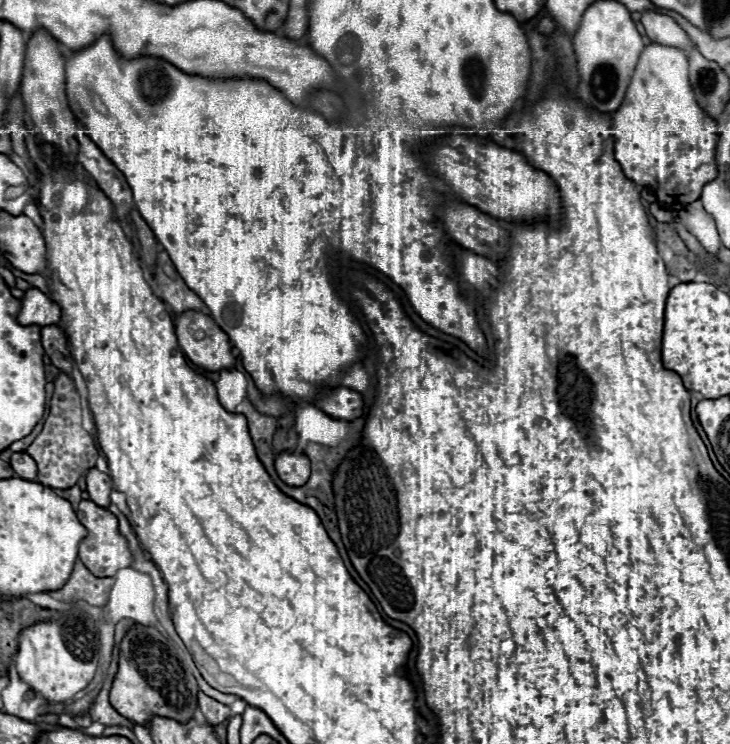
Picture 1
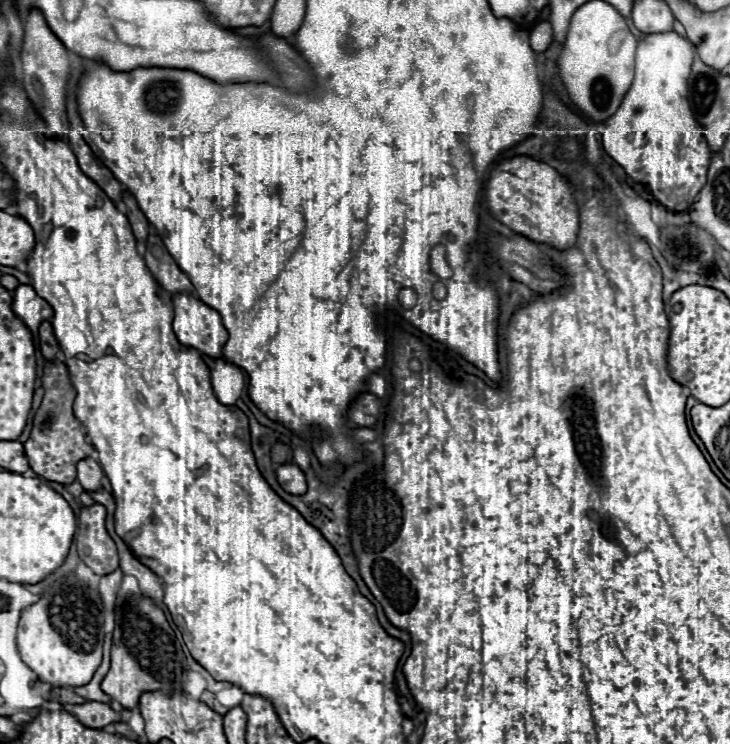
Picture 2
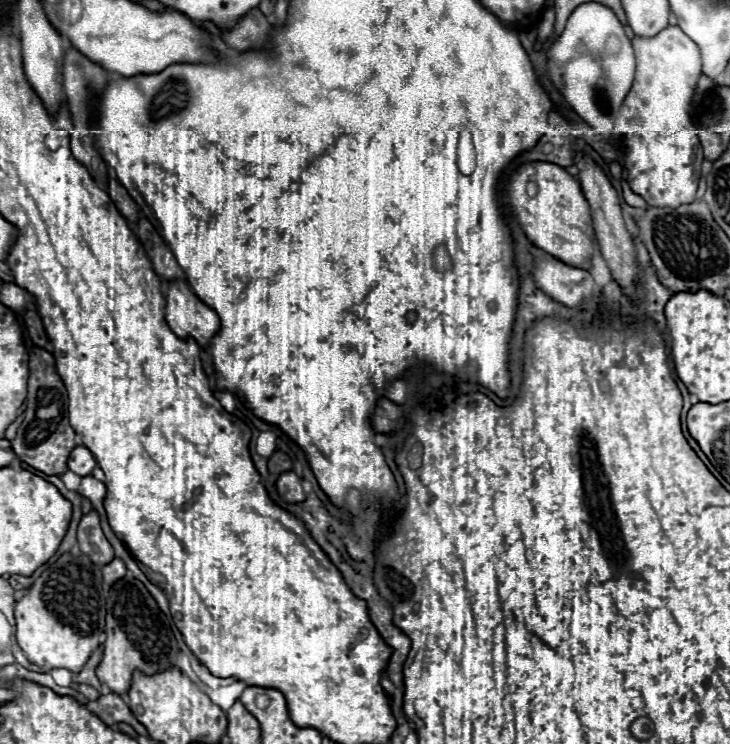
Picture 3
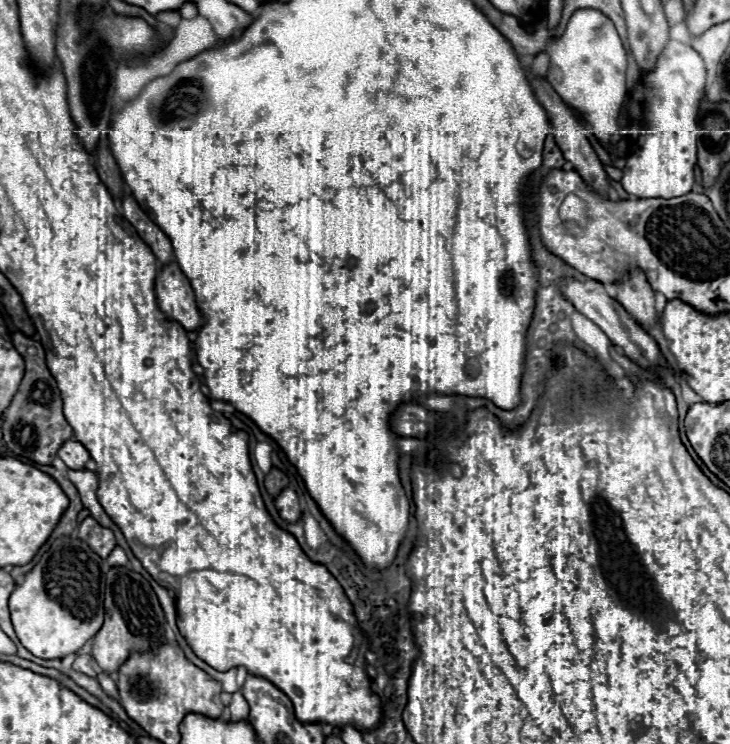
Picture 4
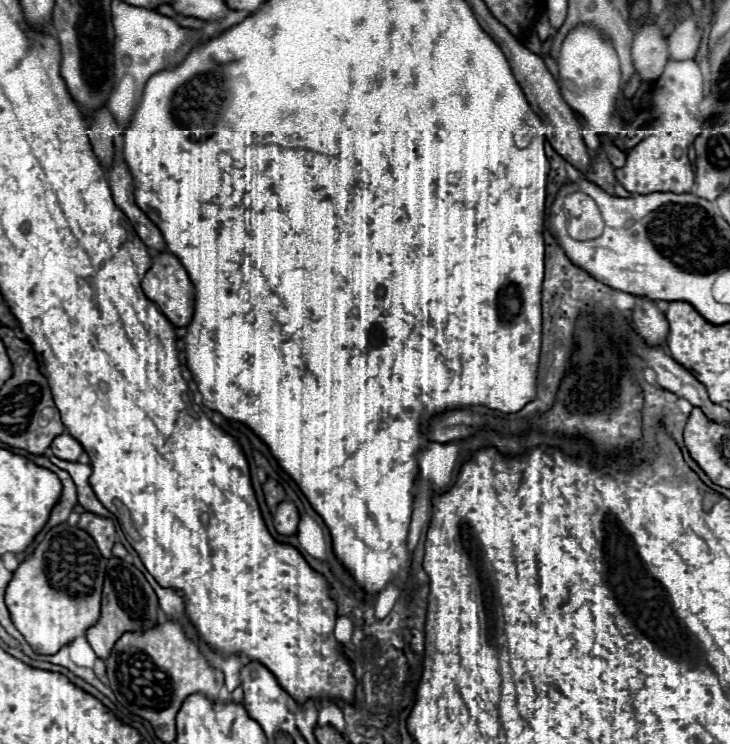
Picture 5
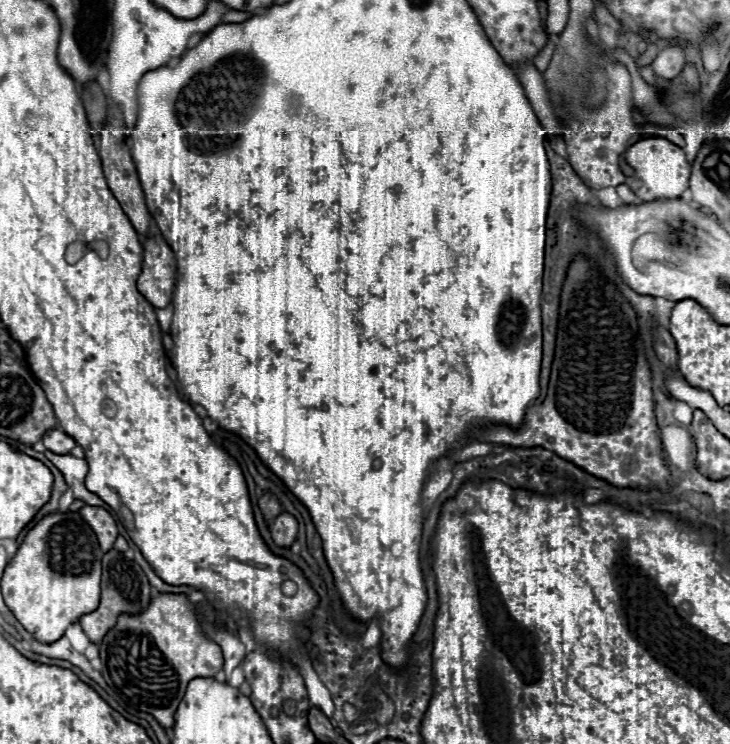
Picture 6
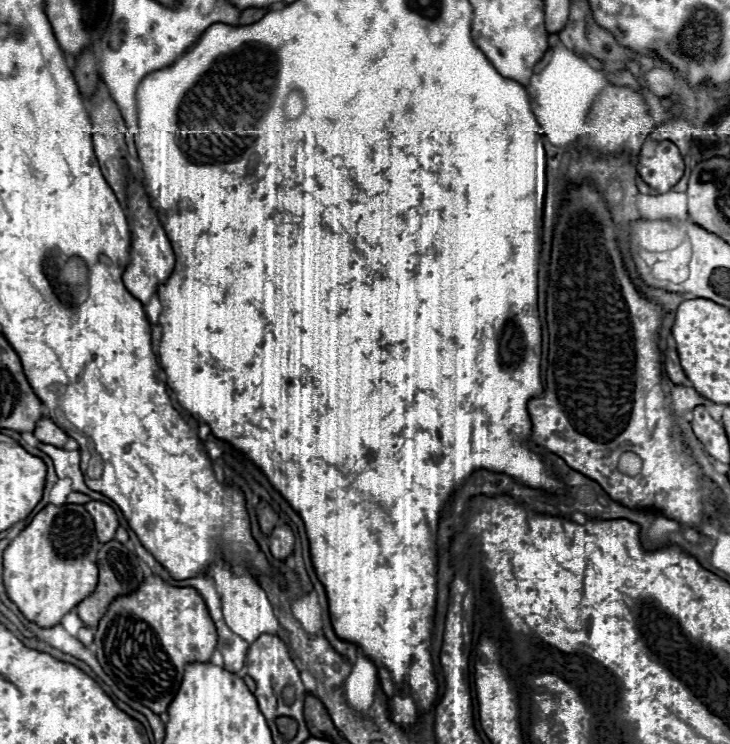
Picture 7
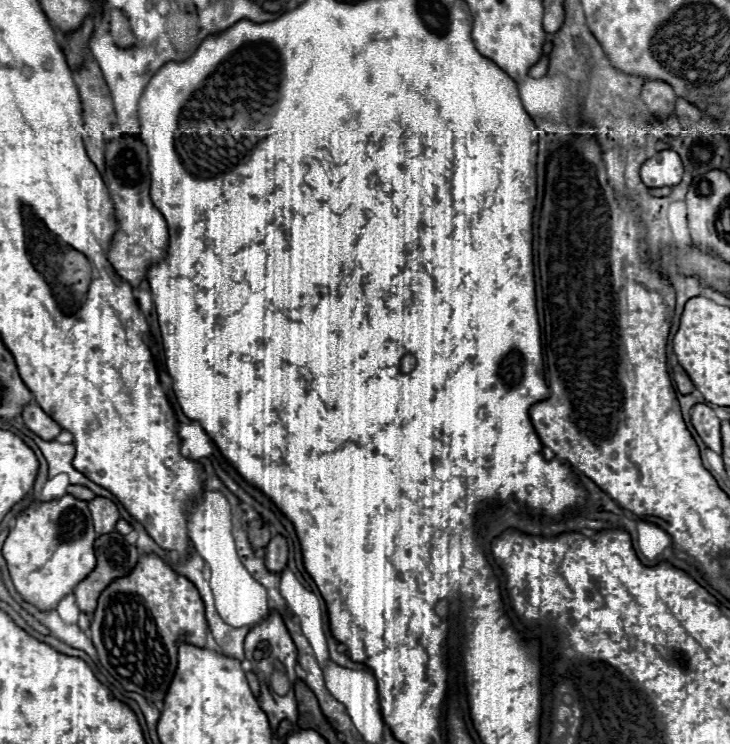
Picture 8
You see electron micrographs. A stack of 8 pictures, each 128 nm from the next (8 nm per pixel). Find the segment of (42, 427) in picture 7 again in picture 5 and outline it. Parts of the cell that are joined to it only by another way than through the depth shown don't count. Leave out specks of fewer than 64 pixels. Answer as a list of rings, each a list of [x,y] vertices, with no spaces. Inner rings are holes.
[[[62,434],[62,436],[56,436],[50,444],[50,450],[56,458],[60,460],[70,460],[70,462],[76,462],[78,456],[82,454],[82,446],[78,444],[78,440],[74,440],[70,434]]]

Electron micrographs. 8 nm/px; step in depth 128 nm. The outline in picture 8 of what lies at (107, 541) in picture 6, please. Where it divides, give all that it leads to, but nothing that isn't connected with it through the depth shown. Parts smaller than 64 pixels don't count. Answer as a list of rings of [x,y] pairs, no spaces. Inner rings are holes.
[[[96,496],[94,500],[88,502],[88,508],[92,512],[92,518],[94,518],[94,530],[98,534],[106,534],[106,532],[112,532],[118,518],[120,518],[120,512],[116,508],[116,504],[108,498],[102,498],[102,496]]]

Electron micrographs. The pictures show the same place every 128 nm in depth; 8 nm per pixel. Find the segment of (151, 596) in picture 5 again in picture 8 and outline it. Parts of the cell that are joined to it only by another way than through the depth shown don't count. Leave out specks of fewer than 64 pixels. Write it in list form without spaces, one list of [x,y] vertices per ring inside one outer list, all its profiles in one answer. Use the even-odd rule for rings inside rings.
[[[120,532],[102,534],[94,542],[96,548],[96,566],[94,570],[74,588],[76,604],[82,612],[92,614],[96,608],[96,600],[100,592],[116,578],[122,578],[130,574],[130,570],[136,566],[140,552],[136,546],[128,544],[126,538]]]

